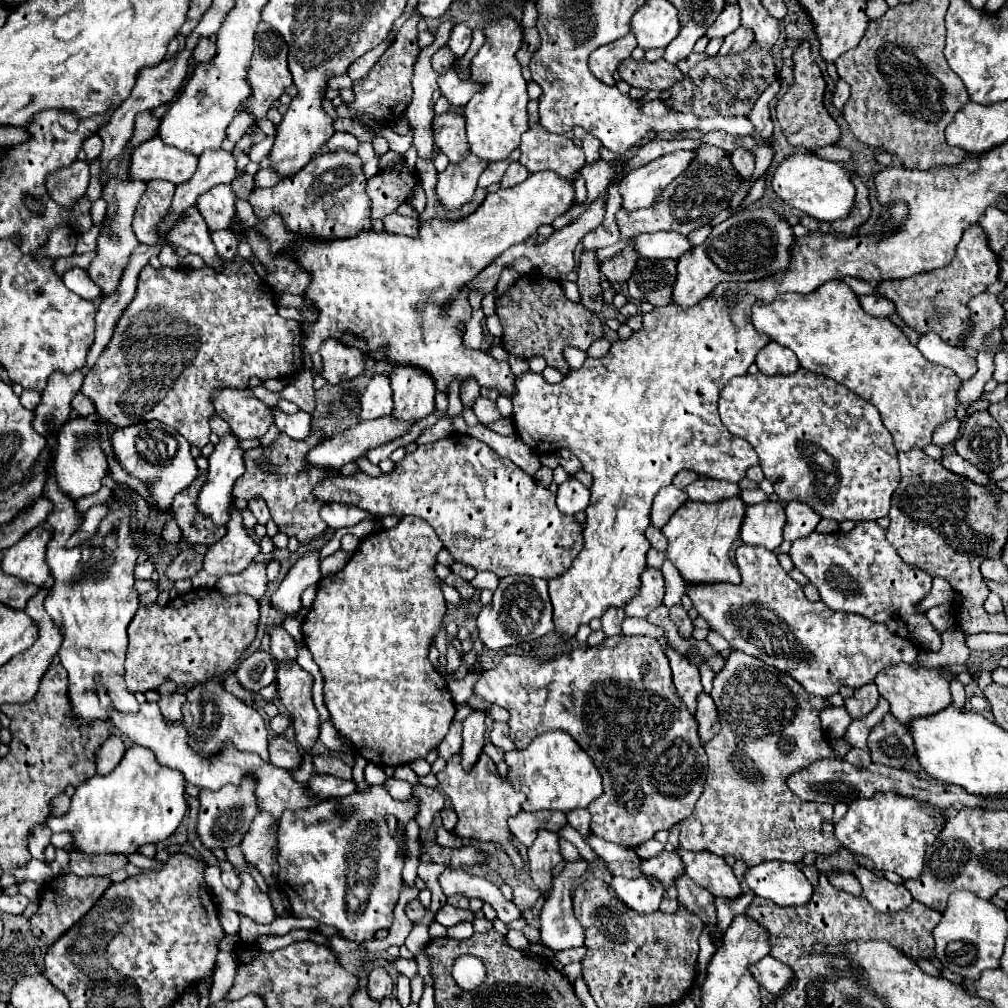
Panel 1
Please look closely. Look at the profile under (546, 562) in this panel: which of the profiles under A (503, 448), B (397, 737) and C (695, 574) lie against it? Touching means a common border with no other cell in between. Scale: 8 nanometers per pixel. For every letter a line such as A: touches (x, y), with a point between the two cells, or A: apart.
A: touches (495, 451)
B: touches (434, 531)
C: apart

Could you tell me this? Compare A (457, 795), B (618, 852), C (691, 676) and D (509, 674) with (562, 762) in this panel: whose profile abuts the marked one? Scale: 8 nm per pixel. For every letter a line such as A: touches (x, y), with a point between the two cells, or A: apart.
A: touches (516, 791)
B: apart
C: apart
D: touches (581, 748)

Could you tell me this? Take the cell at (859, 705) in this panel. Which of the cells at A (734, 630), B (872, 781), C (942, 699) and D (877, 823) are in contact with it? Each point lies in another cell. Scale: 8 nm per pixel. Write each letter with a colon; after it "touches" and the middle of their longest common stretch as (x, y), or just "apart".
A: touches (863, 684)
B: apart
C: touches (877, 688)
D: apart

